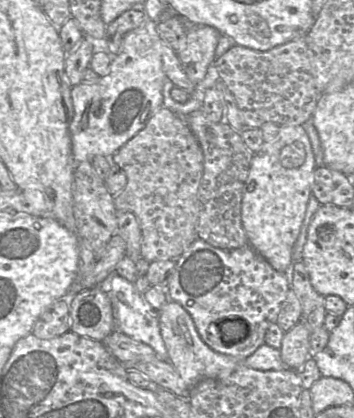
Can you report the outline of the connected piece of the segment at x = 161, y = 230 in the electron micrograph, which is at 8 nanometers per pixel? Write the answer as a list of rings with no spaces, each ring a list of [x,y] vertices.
[[[160,107],[144,128],[111,157],[111,162],[121,168],[127,178],[124,189],[114,195],[114,206],[118,212],[132,212],[137,217],[141,229],[140,256],[148,262],[179,258],[197,239],[198,190],[204,162],[202,149],[183,117]]]

